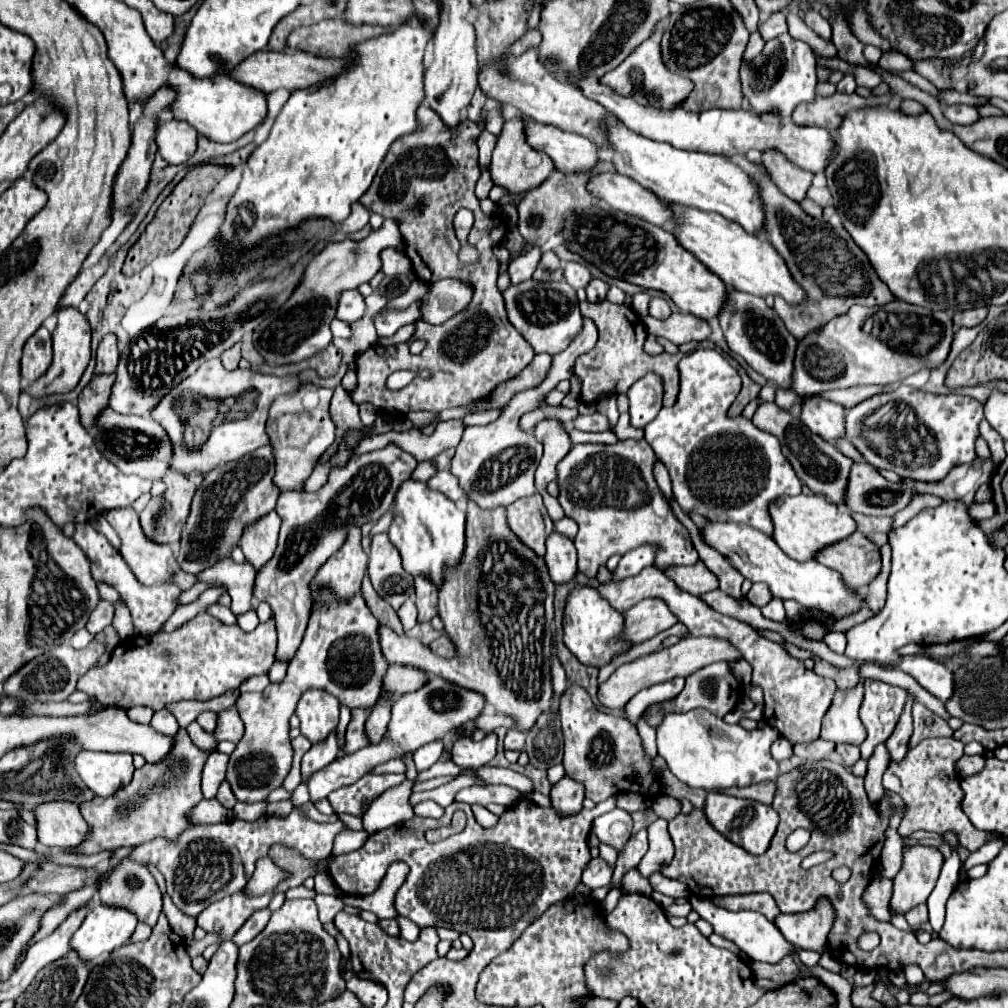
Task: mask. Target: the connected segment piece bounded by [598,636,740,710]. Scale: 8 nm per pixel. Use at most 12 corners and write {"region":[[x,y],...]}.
{"region":[[686,636],[622,664],[598,700],[620,710],[634,694],[712,662],[740,658],[726,640]]}

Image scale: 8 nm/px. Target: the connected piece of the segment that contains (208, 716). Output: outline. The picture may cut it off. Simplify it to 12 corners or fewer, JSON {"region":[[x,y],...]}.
{"region":[[205,711],[196,721],[204,730],[212,733],[216,728],[217,714]]}

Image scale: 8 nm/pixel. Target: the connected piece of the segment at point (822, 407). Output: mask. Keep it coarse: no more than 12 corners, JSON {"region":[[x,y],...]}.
{"region":[[808,398],[800,420],[826,442],[844,438],[846,412]]}

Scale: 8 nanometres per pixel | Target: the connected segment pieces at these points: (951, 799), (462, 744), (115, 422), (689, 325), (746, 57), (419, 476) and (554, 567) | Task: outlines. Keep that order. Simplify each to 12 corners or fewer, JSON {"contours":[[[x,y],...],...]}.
{"contours":[[[926,738],[888,766],[900,794],[900,836],[954,830],[976,852],[998,838],[958,808],[956,738]],[[496,734],[480,742],[462,738],[452,746],[452,762],[478,770],[494,758]],[[106,406],[90,428],[124,474],[168,472],[170,442],[150,418]],[[690,314],[644,320],[648,334],[680,346],[706,340],[710,324]],[[758,32],[750,36],[742,62],[752,64],[752,60],[762,52],[764,40]],[[420,462],[412,480],[426,482],[436,474],[430,462]],[[558,532],[546,540],[552,582],[566,584],[578,572],[574,542]]]}

